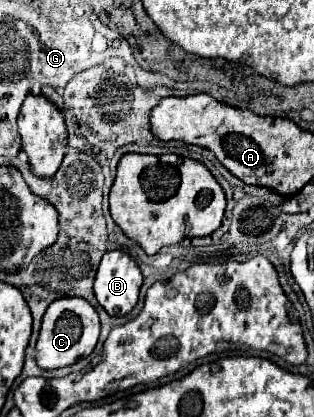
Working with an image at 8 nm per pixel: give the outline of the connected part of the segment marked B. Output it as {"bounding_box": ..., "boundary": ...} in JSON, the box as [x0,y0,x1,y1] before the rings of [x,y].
{"bounding_box":[95,251,143,315],"boundary":[[[107,251],[95,277],[95,297],[109,315],[127,315],[139,297],[143,275],[125,251]]]}

